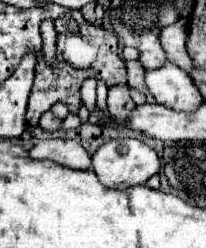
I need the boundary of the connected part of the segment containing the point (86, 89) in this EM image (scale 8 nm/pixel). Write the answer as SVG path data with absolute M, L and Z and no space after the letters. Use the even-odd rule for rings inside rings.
M87 79L81 87L81 97L83 97L83 103L89 109L89 113L93 113L93 107L95 107L95 87L97 87L95 79Z

